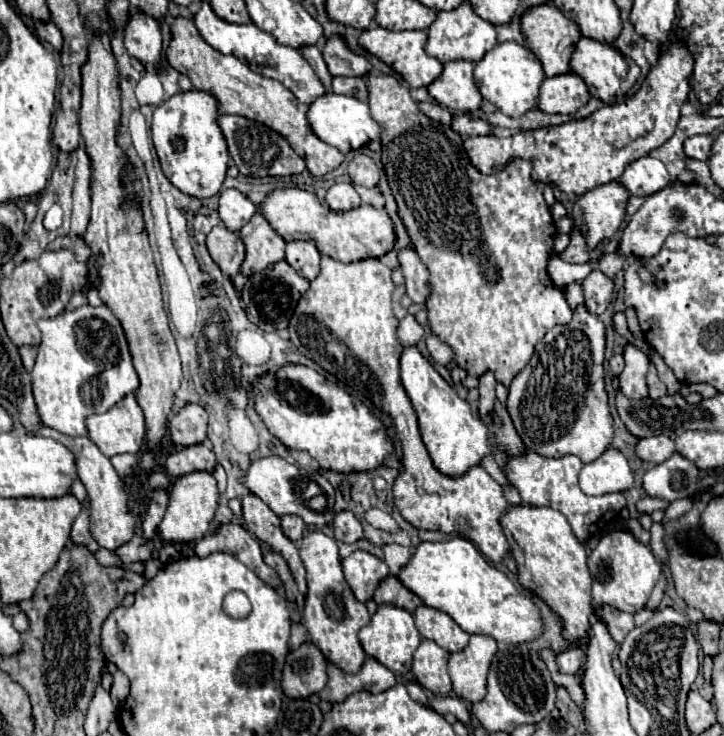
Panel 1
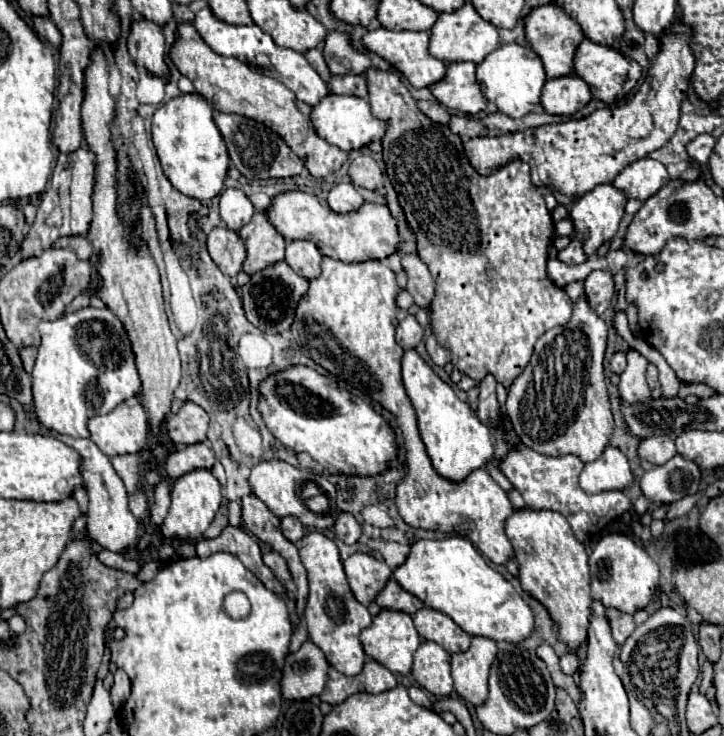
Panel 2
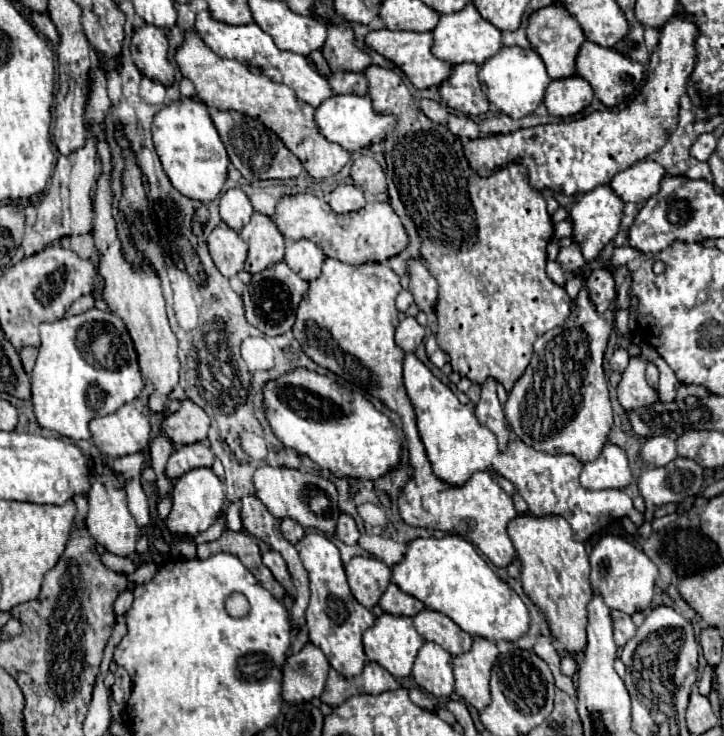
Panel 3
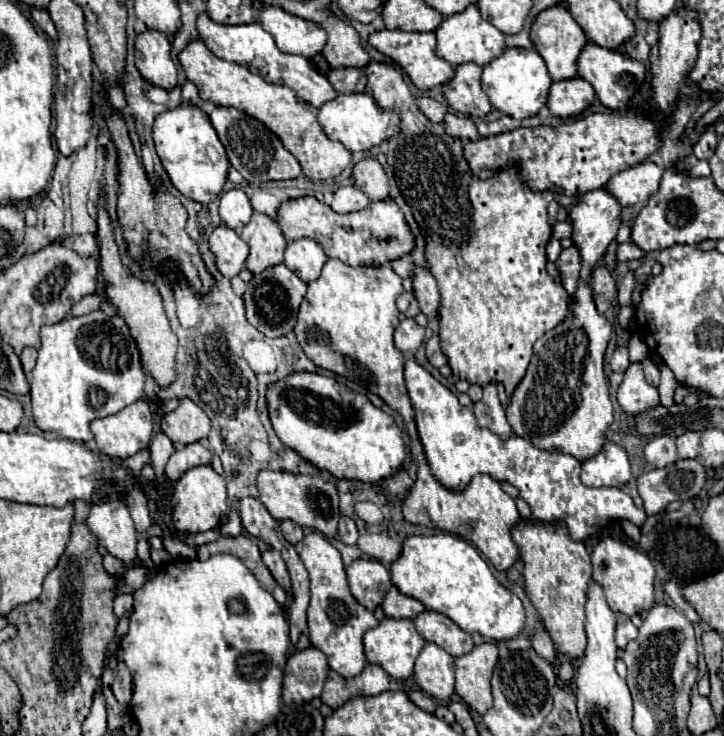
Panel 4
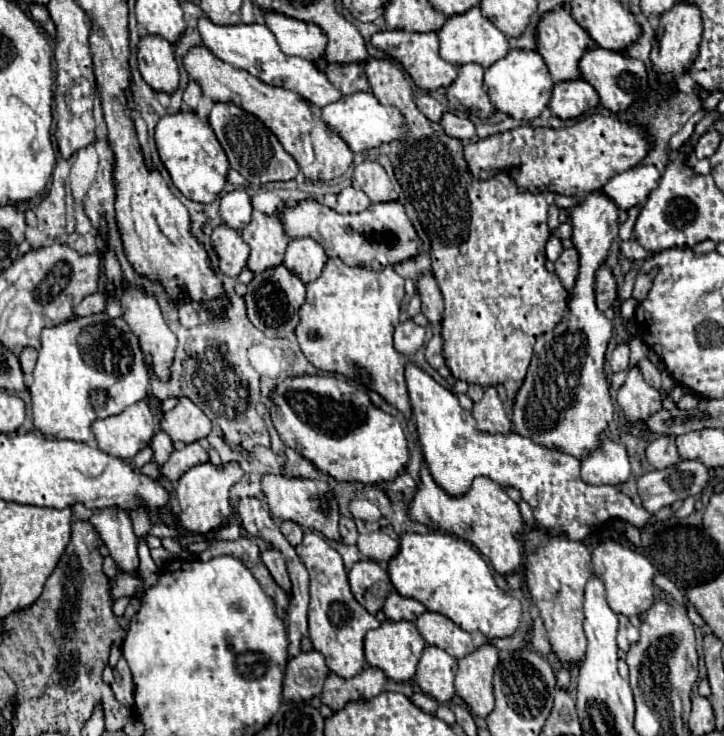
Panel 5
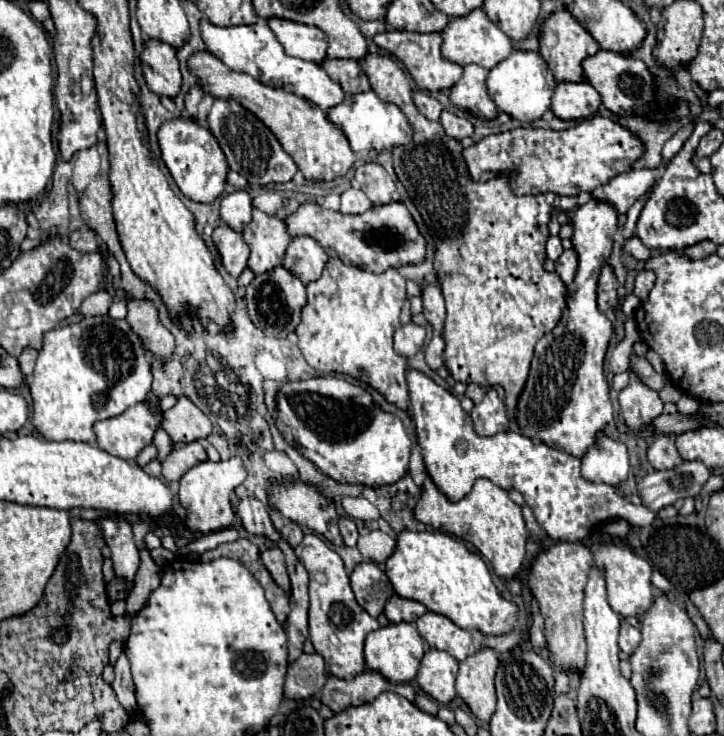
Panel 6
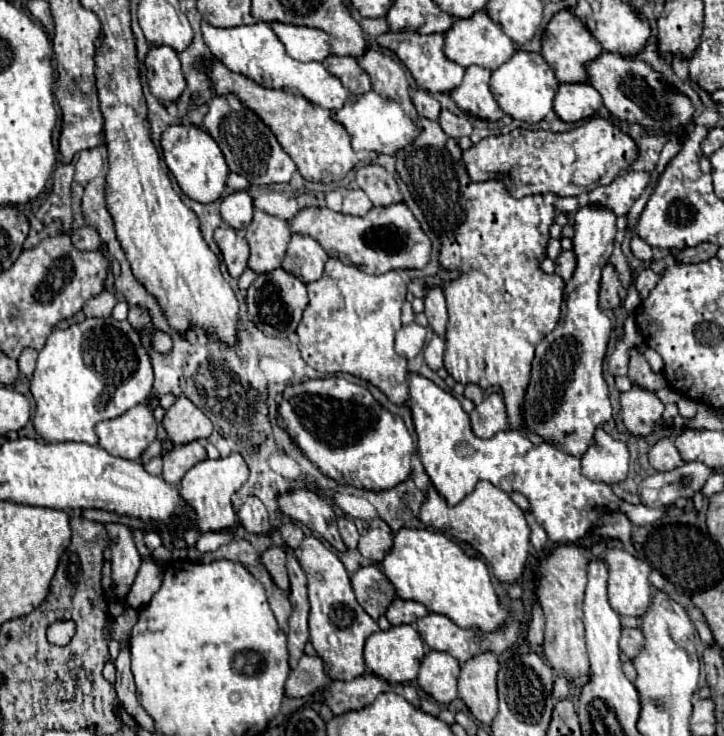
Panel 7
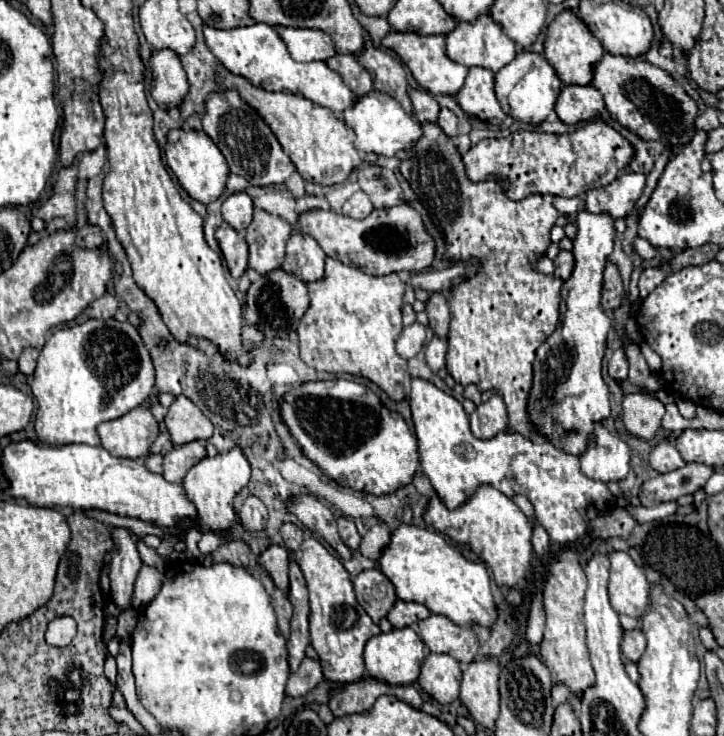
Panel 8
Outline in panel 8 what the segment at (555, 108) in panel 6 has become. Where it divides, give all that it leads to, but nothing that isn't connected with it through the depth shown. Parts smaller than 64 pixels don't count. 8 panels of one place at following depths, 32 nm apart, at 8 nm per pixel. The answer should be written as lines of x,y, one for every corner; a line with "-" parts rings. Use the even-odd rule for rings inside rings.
562,86
558,102
554,106
558,118
564,124
578,124
582,120
598,118
604,110
602,94
594,86

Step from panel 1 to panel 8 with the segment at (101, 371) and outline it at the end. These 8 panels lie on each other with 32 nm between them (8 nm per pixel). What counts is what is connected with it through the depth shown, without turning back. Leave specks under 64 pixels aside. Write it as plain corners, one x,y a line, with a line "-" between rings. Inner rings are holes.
90,318
84,324
56,330
40,350
30,386
36,400
36,434
44,444
98,446
96,426
142,404
152,386
154,366
150,354
130,322

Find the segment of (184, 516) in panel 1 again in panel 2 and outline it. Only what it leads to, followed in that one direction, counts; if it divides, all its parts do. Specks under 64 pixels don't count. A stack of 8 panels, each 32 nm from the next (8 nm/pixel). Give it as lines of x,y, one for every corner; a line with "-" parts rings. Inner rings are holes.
194,470
194,472
188,472
188,474
176,478
176,482
172,484
170,498
172,498
170,510
160,526
162,536
180,538
180,540
200,540
202,534
206,532
206,528
210,526
210,522
214,520
214,514
220,508
222,490
210,470

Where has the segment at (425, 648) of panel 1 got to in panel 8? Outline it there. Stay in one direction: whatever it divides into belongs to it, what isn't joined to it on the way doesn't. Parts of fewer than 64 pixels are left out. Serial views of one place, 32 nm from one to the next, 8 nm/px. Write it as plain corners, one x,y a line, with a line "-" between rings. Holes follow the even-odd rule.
432,652
422,664
418,684
440,704
452,704
460,694
460,676
460,664
452,656

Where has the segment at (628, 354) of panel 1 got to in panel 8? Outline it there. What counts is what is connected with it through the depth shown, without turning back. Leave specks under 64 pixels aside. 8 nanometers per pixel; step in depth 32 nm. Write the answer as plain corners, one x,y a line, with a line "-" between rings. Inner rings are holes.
650,392
624,394
622,418
630,434
650,440
658,432
662,416
664,416
664,404
658,398
654,398
654,394

